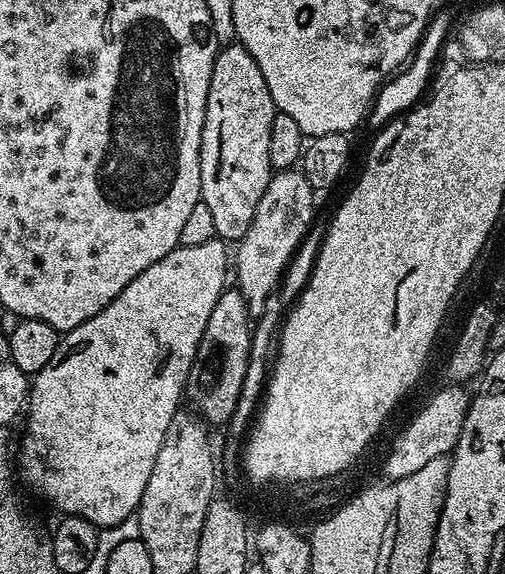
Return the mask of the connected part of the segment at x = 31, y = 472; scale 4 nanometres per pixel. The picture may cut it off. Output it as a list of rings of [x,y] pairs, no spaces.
[[[209,239],[204,245],[191,247],[177,246],[168,257],[160,257],[156,265],[148,265],[140,277],[136,277],[114,298],[107,307],[100,309],[96,317],[84,321],[84,325],[76,325],[76,329],[65,332],[59,338],[56,353],[52,353],[52,361],[40,369],[32,377],[30,397],[28,400],[28,416],[26,432],[22,435],[22,448],[16,451],[16,467],[22,470],[26,483],[38,495],[43,495],[63,516],[75,515],[84,517],[93,527],[105,529],[115,527],[131,518],[137,512],[140,501],[144,497],[144,485],[148,485],[148,477],[152,477],[152,465],[156,465],[156,457],[164,445],[166,435],[176,422],[174,414],[178,411],[178,402],[184,399],[188,387],[190,371],[194,368],[194,356],[204,337],[204,329],[208,325],[208,317],[212,317],[212,309],[216,309],[216,301],[222,295],[226,283],[226,247],[222,241]]]

